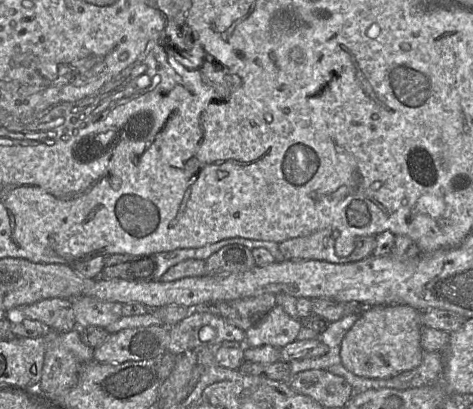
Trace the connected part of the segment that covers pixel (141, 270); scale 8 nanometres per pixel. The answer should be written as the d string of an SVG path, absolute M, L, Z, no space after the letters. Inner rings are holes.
M135 256L132 260L116 265L105 266L99 277L120 278L129 281L147 282L154 279L157 269L153 256Z

